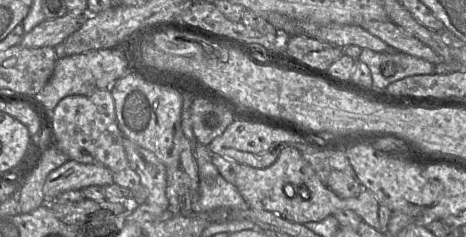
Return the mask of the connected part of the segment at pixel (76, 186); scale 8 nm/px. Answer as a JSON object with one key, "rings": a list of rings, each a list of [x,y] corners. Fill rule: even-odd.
{"rings":[[[68,160],[52,171],[43,186],[45,203],[68,190],[81,190],[91,185],[107,186],[113,183],[112,172],[103,165],[84,164]]]}

